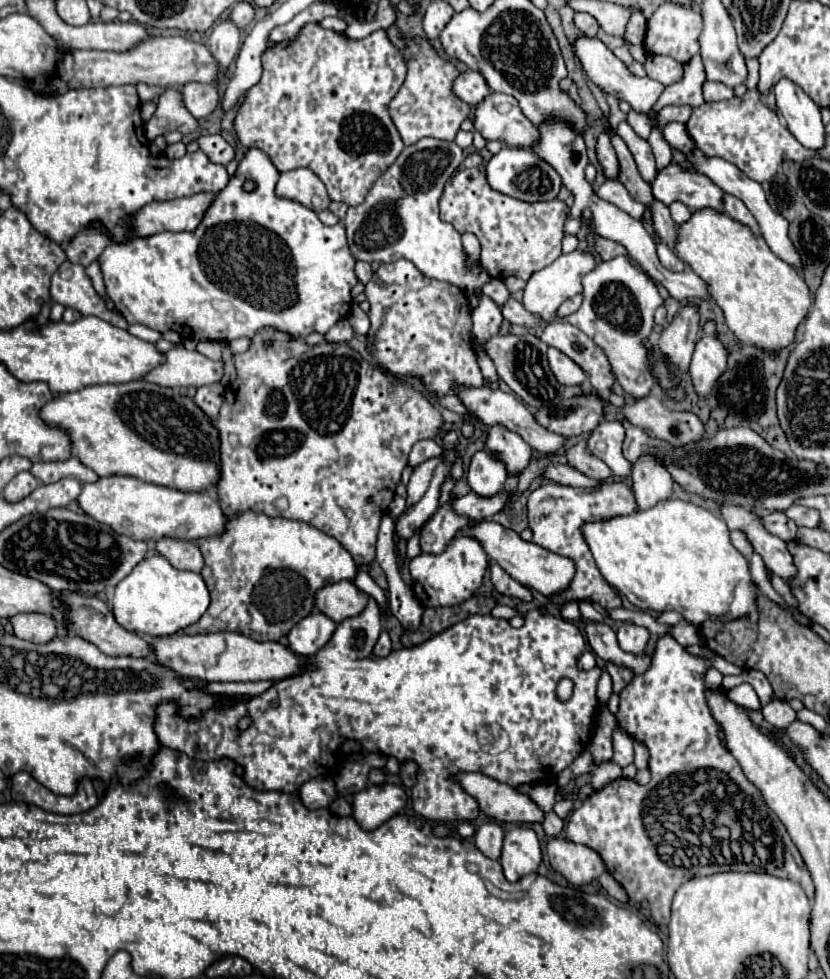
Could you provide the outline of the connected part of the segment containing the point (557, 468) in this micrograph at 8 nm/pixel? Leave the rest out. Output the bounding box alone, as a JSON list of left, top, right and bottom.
[544,464,600,488]

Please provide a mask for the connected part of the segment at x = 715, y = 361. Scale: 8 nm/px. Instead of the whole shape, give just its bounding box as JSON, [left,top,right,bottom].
[690,320,726,396]

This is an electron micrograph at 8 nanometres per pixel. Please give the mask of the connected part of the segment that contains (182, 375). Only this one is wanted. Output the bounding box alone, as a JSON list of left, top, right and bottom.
[144,346,224,388]

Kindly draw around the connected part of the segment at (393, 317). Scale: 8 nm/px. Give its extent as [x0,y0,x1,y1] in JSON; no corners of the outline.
[366,260,484,396]

